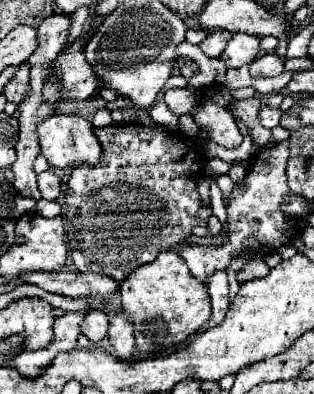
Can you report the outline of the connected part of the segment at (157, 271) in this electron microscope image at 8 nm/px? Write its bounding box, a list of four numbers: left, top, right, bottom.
[122,250,210,352]

